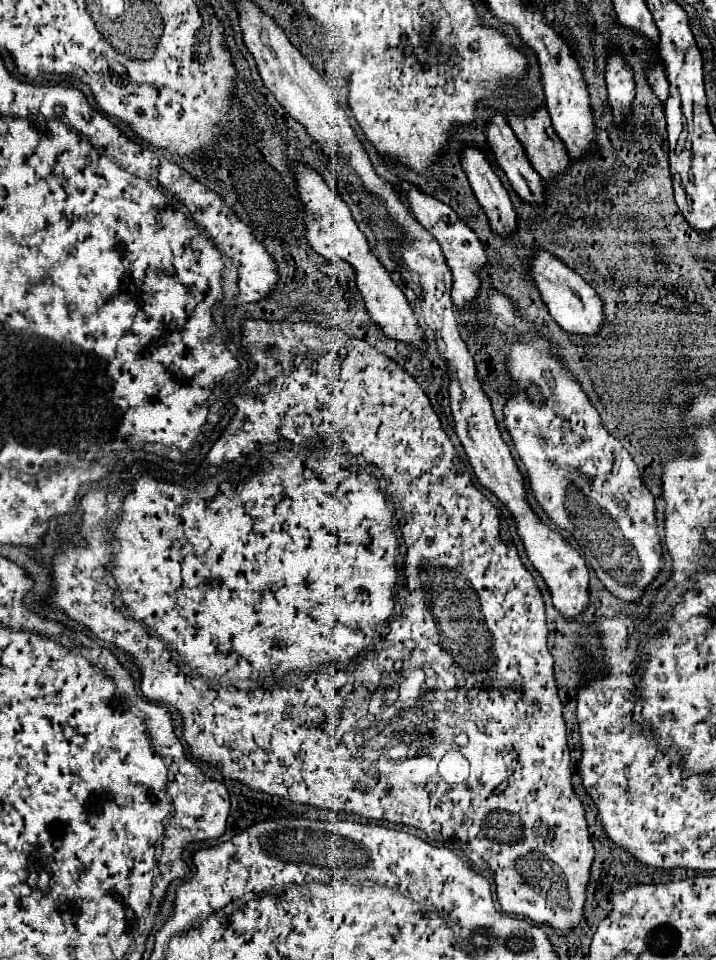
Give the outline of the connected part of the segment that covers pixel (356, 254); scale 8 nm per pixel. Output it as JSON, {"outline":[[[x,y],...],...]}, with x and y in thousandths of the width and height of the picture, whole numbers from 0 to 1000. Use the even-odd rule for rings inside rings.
{"outline":[[[419,171],[419,173],[411,173],[411,179],[413,179],[413,196],[419,200],[422,210],[427,213],[427,248],[430,248],[433,256],[458,271],[472,267],[472,269],[486,271],[494,277],[497,296],[500,296],[500,302],[503,302],[503,306],[508,310],[514,327],[517,327],[520,335],[525,335],[536,344],[539,350],[570,356],[570,358],[575,358],[581,363],[589,363],[592,348],[581,338],[578,325],[570,319],[567,308],[545,292],[545,285],[528,273],[528,269],[517,263],[511,246],[500,240],[494,227],[489,225],[486,215],[478,210],[475,204],[464,204],[464,200],[453,192],[450,183],[441,181],[436,175],[427,175],[427,173]]]}

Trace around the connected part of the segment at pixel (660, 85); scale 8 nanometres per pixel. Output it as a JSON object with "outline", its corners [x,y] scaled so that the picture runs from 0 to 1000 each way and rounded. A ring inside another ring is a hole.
{"outline":[[[916,69],[913,73],[905,73],[905,83],[908,83],[916,100],[927,106],[933,102],[933,83],[927,79],[927,71]]]}

